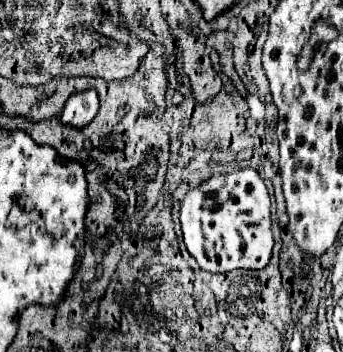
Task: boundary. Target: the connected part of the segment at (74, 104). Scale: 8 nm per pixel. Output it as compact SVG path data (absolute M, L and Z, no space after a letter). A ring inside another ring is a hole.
M86 90L68 98L61 121L68 126L83 128L96 118L96 114L98 114L98 94L96 90Z

